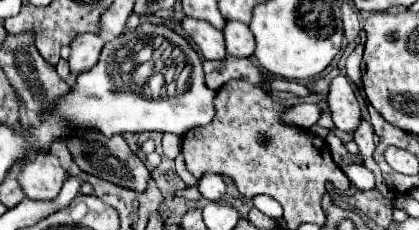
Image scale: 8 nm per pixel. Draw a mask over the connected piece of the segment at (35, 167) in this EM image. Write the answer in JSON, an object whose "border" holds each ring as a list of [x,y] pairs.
{"border":[[[39,154],[17,174],[19,186],[29,200],[53,200],[57,198],[67,172],[59,166],[53,154]]]}

